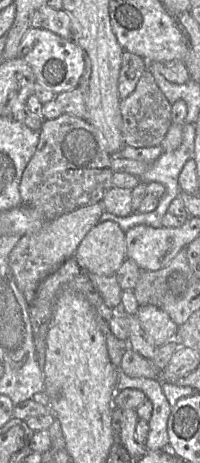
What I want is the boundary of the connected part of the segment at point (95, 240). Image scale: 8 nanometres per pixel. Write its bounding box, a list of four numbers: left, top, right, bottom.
[71,221,127,275]

